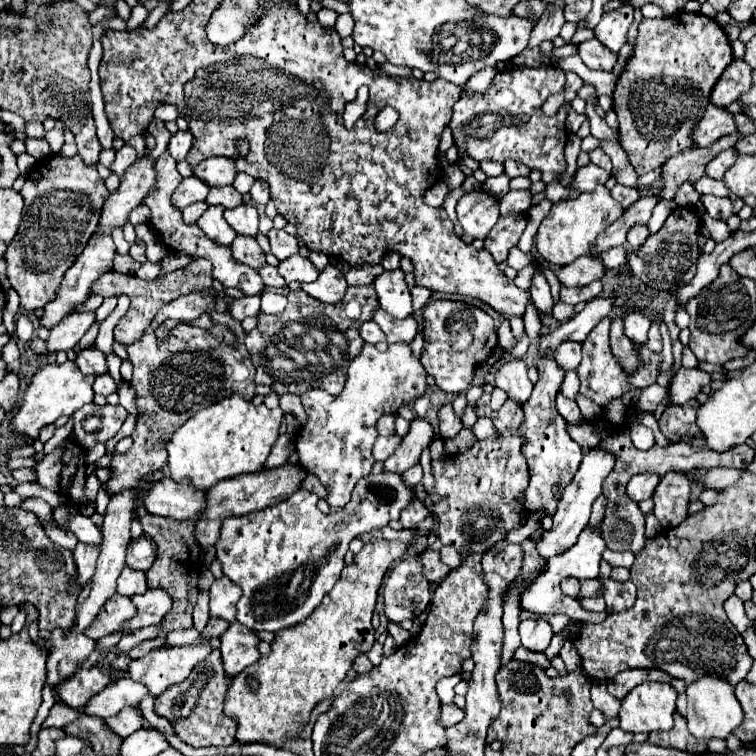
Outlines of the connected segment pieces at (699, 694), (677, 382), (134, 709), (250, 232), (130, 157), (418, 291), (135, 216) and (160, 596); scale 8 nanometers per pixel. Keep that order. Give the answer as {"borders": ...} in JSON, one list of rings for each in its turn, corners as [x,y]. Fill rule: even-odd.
{"borders":[[[[704,676],[688,686],[686,696],[688,696],[688,716],[686,716],[688,730],[698,740],[706,740],[706,742],[714,740],[714,738],[726,740],[732,734],[732,730],[738,728],[744,720],[742,708],[734,696],[734,688],[724,680]]],[[[680,368],[678,374],[672,378],[670,396],[674,404],[686,404],[688,400],[696,398],[704,386],[712,382],[710,374],[702,372],[700,368]]],[[[130,706],[130,708],[124,708],[120,710],[116,716],[110,716],[108,720],[104,720],[108,724],[108,728],[112,732],[116,732],[118,736],[122,738],[128,738],[130,734],[134,734],[136,730],[142,728],[142,722],[144,722],[144,716],[140,712],[138,706]]],[[[240,204],[238,208],[226,210],[224,218],[242,236],[256,236],[258,234],[258,210],[250,204]]],[[[124,144],[120,150],[116,150],[116,160],[112,164],[112,172],[122,176],[124,170],[128,168],[128,164],[132,164],[134,160],[136,160],[136,150],[130,144]]],[[[414,286],[414,288],[412,288],[412,308],[414,308],[414,312],[422,310],[422,308],[428,304],[430,296],[432,296],[432,292],[430,292],[428,288]]],[[[140,204],[138,208],[134,208],[130,212],[130,224],[132,226],[138,226],[138,224],[148,224],[150,222],[150,208],[146,204]]],[[[154,588],[144,594],[136,594],[136,596],[132,596],[132,602],[138,608],[138,614],[126,626],[132,630],[138,630],[138,628],[144,628],[150,624],[158,624],[172,610],[172,598],[162,588]]]]}

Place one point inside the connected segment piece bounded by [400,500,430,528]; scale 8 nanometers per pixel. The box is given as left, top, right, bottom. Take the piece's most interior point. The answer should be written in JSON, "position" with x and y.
{"position":[415,515]}

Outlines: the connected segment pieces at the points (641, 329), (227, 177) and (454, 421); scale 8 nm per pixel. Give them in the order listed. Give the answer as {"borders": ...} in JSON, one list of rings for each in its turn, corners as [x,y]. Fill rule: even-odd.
{"borders":[[[[638,312],[628,314],[628,316],[624,318],[624,332],[626,332],[626,336],[628,336],[634,344],[638,344],[638,346],[647,342],[650,326],[651,321],[648,318],[644,318],[642,314],[638,314]]],[[[212,156],[194,168],[194,176],[202,178],[210,186],[228,186],[234,182],[236,174],[236,160],[226,156]]],[[[452,404],[442,406],[440,412],[438,412],[438,418],[440,418],[438,432],[440,432],[442,438],[454,438],[454,436],[462,430],[462,422],[460,422],[460,418],[456,418],[456,414],[452,412]]]]}

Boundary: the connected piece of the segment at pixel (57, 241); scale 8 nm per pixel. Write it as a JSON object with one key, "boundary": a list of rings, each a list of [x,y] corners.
{"boundary":[[[76,154],[72,158],[50,156],[32,168],[20,194],[24,198],[24,220],[16,240],[12,240],[6,250],[6,274],[20,296],[20,308],[34,310],[42,308],[48,300],[52,300],[52,296],[56,296],[56,288],[68,270],[68,264],[72,264],[76,252],[84,248],[88,236],[96,230],[100,208],[108,190],[96,172],[96,166],[84,164],[84,160]]]}

